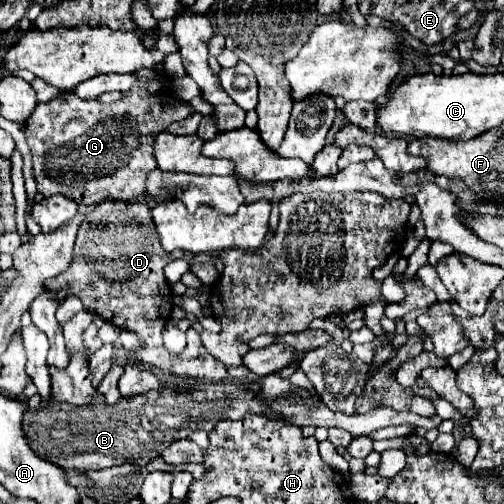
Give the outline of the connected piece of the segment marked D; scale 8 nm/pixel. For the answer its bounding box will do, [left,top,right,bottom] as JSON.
[45,201,228,383]

